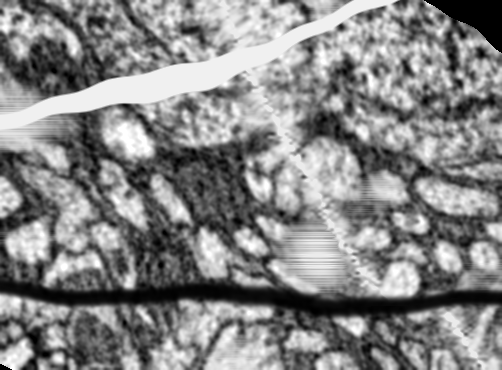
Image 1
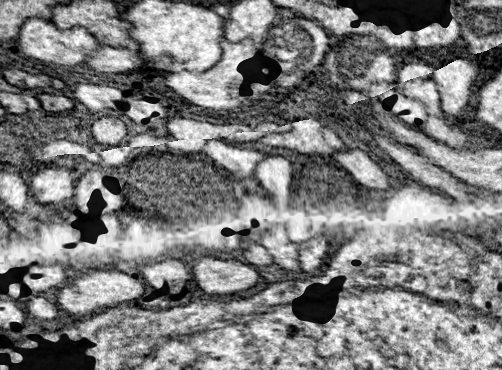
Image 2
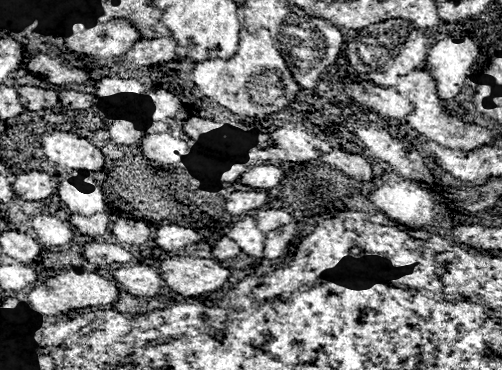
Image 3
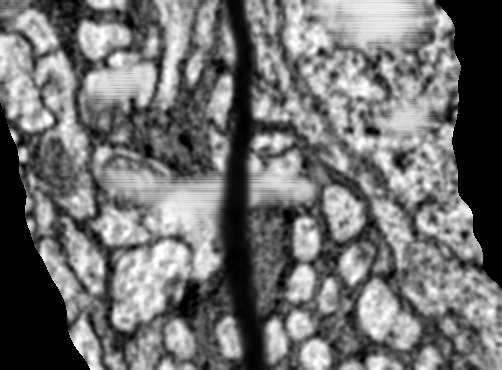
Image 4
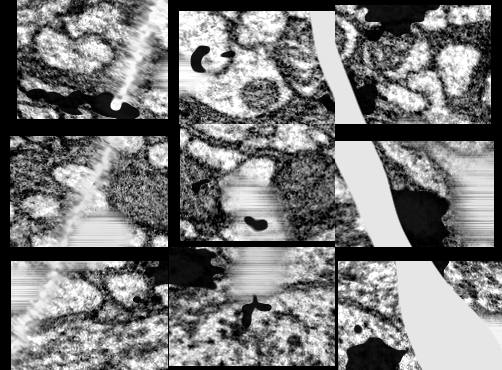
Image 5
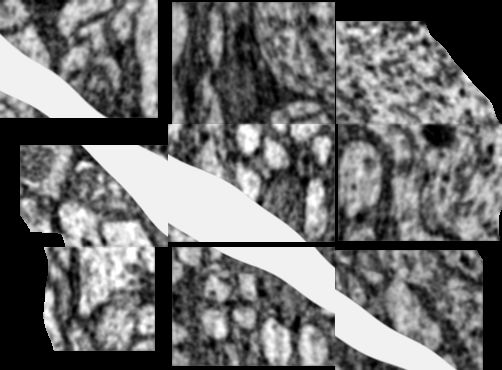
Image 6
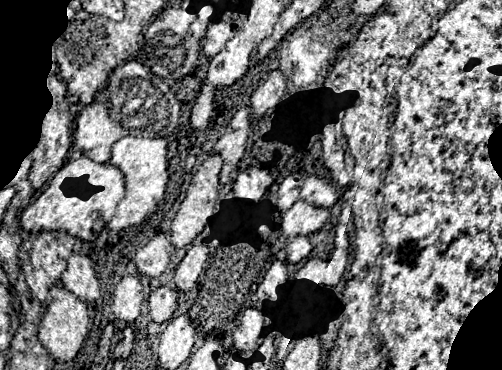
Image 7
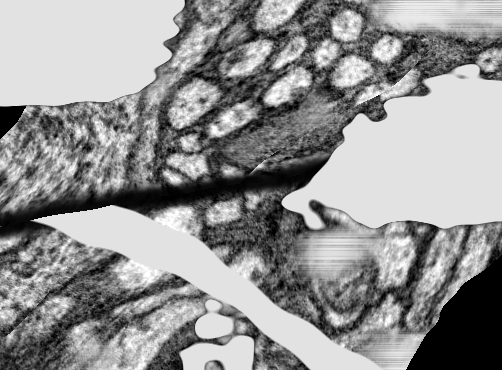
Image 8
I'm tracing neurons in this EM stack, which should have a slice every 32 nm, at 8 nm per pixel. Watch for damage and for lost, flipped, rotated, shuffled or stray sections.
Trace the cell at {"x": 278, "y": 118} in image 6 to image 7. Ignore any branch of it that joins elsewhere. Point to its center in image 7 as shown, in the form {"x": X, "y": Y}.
{"x": 289, "y": 192}

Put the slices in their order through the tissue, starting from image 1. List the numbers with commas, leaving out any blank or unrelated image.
1, 3, 5, 2, 4, 8, 7, 6

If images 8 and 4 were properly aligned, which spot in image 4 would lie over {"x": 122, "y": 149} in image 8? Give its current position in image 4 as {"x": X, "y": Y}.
{"x": 338, "y": 107}

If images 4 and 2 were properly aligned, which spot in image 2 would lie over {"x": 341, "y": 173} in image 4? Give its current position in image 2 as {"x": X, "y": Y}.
{"x": 263, "y": 292}

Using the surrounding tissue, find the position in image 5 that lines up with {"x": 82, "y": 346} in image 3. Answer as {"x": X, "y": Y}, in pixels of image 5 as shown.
{"x": 57, "y": 355}

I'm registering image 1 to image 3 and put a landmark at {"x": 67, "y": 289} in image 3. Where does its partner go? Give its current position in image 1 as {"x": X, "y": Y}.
{"x": 460, "y": 201}

